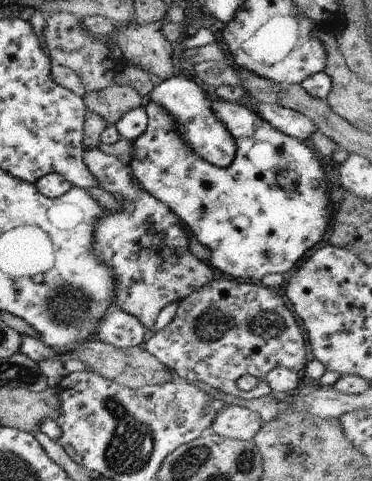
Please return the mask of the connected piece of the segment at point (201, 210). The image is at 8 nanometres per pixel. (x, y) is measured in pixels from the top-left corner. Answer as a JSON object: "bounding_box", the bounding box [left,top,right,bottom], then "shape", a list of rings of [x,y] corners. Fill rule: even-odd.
{"bounding_box":[127,97,335,282],"shape":[[[213,97],[211,102],[211,111],[214,112],[214,117],[217,117],[217,121],[221,121],[225,130],[231,135],[233,139],[235,150],[233,161],[227,165],[227,167],[219,168],[217,166],[209,165],[199,155],[193,155],[193,151],[189,151],[189,147],[185,147],[185,143],[181,143],[181,140],[177,139],[175,135],[175,125],[173,125],[173,119],[169,117],[169,113],[163,111],[163,107],[155,105],[155,103],[148,102],[144,108],[148,123],[143,134],[137,139],[133,140],[133,155],[127,160],[132,178],[139,181],[138,185],[146,193],[149,193],[157,201],[165,203],[167,209],[183,222],[193,233],[193,237],[203,245],[209,251],[209,258],[206,260],[207,265],[211,269],[217,270],[217,274],[230,275],[234,280],[245,282],[257,282],[268,274],[271,273],[286,273],[289,269],[295,267],[295,263],[303,257],[303,253],[311,249],[315,243],[319,243],[323,239],[323,235],[327,233],[327,224],[331,219],[331,213],[333,213],[333,206],[335,206],[335,200],[327,199],[327,183],[325,183],[325,173],[322,169],[322,165],[319,162],[320,157],[315,154],[315,151],[310,148],[307,142],[301,142],[293,137],[283,135],[279,131],[276,131],[267,123],[267,121],[261,121],[255,112],[248,106],[247,102],[227,102]]]}

